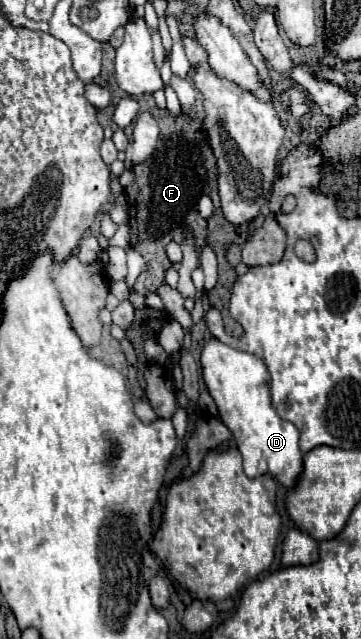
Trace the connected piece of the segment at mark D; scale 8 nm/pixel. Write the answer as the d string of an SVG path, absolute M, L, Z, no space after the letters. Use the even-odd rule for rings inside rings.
M219 340L205 344L201 352L203 380L213 396L221 422L231 430L239 452L243 454L243 468L249 478L271 474L281 486L293 490L303 472L303 454L299 450L299 432L293 424L281 420L273 412L269 398L269 374L261 360L251 358L249 352L235 350Z

